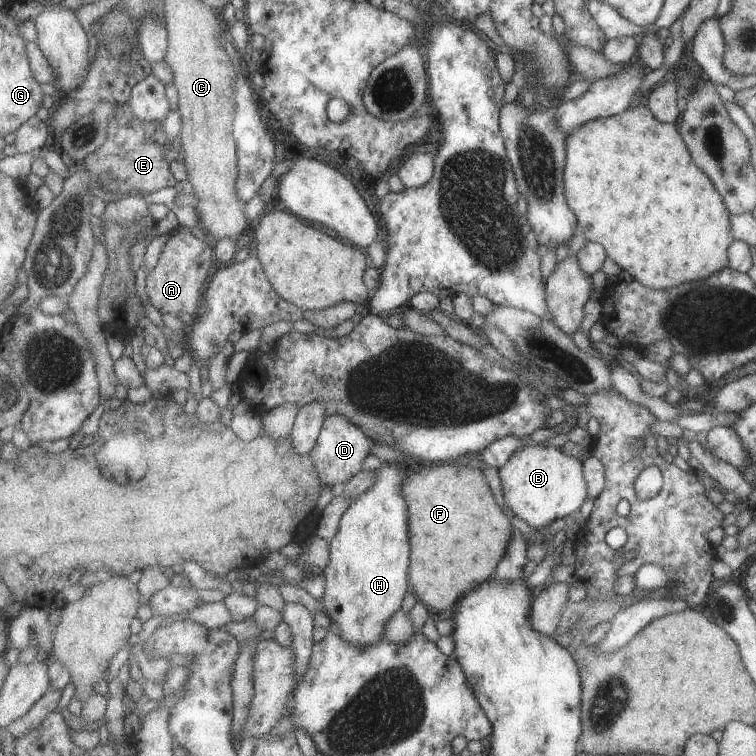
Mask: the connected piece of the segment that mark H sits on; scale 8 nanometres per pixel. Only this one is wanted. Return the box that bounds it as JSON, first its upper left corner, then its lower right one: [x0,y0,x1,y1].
[324,462,413,646]

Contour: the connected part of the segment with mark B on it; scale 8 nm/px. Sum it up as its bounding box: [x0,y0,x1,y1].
[500,441,586,529]

